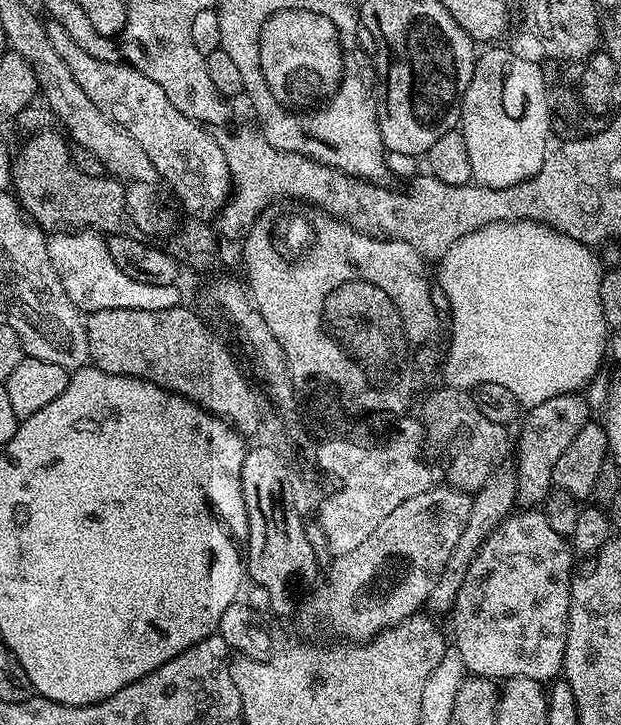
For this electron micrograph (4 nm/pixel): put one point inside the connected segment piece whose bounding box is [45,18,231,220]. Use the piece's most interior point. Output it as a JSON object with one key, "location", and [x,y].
{"location":[192,161]}

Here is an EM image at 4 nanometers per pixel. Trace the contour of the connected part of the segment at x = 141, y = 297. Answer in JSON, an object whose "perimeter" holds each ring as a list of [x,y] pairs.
{"perimeter":[[[60,230],[48,236],[48,253],[50,262],[54,262],[54,270],[66,290],[70,294],[70,302],[80,309],[81,313],[87,314],[98,310],[118,310],[119,308],[129,308],[130,310],[170,310],[181,303],[179,287],[176,284],[147,284],[138,282],[130,278],[114,262],[114,257],[110,255],[108,241],[101,233],[95,230]]]}

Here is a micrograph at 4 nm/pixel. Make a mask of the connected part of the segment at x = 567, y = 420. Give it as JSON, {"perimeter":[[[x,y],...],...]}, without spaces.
{"perimeter":[[[571,392],[562,394],[558,398],[546,398],[546,402],[527,409],[522,420],[524,425],[520,428],[520,437],[517,440],[515,437],[514,440],[516,498],[521,505],[543,505],[549,492],[553,491],[552,475],[554,466],[558,466],[558,458],[562,458],[566,446],[574,442],[574,434],[578,434],[582,426],[590,423],[588,404],[582,397],[583,395]]]}

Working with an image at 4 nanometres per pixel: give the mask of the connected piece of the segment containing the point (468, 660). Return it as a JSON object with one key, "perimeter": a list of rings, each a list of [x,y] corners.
{"perimeter":[[[516,510],[482,542],[462,586],[450,609],[454,647],[462,654],[465,669],[471,675],[485,676],[493,682],[510,678],[534,678],[551,682],[561,675],[564,667],[564,647],[568,629],[568,607],[574,575],[572,545],[558,530],[546,522],[543,511]]]}

